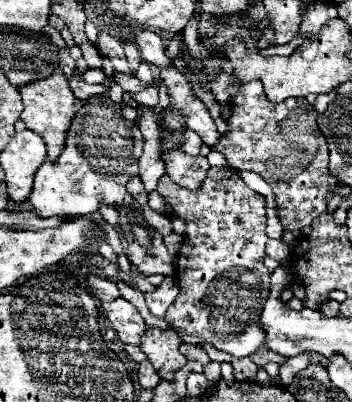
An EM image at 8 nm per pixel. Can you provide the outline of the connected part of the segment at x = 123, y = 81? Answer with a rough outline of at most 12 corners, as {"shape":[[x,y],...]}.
{"shape":[[114,74],[122,90],[132,94],[148,86],[132,74]]}

